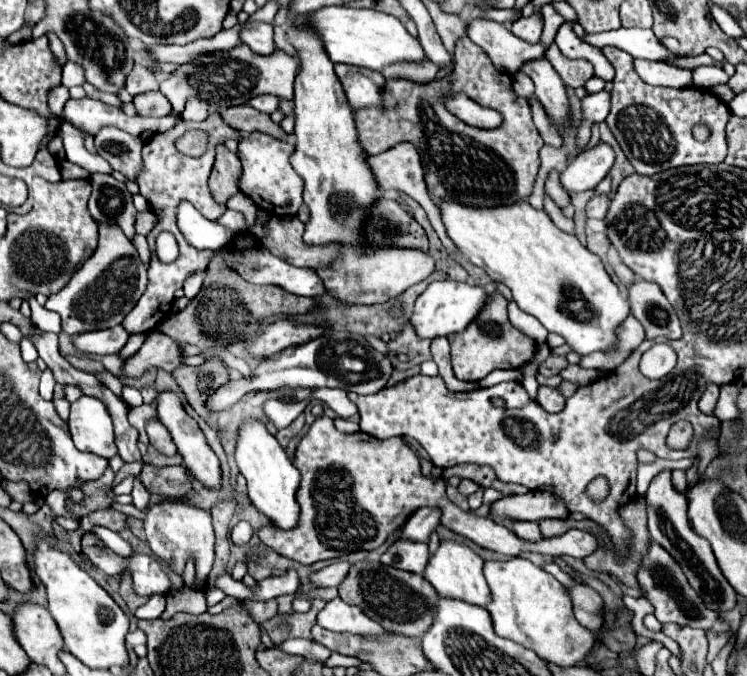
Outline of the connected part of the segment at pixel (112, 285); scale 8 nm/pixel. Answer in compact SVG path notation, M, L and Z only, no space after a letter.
M99 224L99 246L93 256L81 266L79 274L71 282L47 298L45 308L61 316L61 326L67 334L79 334L83 330L103 330L121 324L121 320L133 310L147 288L147 266L139 262L139 254L119 226Z

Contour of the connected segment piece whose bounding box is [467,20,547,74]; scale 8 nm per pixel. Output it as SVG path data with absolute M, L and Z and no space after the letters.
M473 20L467 28L467 34L477 46L487 50L495 68L507 74L515 74L523 62L541 58L547 52L543 42L523 42L521 38L515 38L515 34L511 34L511 30L507 30L503 24L491 20Z

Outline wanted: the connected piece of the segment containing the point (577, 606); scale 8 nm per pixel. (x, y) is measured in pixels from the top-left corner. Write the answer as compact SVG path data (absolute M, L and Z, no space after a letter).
M581 584L569 588L569 594L573 598L573 612L577 622L593 632L599 632L603 628L603 618L599 618L599 614L603 614L603 598L599 592Z

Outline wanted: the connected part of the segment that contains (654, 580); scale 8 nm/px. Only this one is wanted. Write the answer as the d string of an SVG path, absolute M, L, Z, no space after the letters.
M651 542L651 550L649 550L647 558L643 560L643 566L637 572L637 580L643 588L643 596L655 606L655 616L661 624L675 622L681 626L691 626L691 628L701 628L701 630L709 630L709 628L715 632L727 630L727 626L723 622L719 622L719 614L715 614L713 610L709 610L703 604L703 600L697 596L697 592L689 586L679 564L657 542Z

